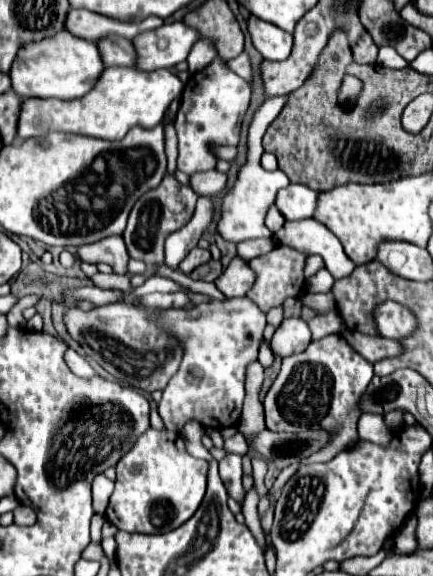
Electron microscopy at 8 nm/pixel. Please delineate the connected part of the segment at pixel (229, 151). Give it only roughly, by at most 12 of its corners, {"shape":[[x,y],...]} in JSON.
{"shape":[[211,145],[219,159],[233,161],[237,149],[232,146]]}

